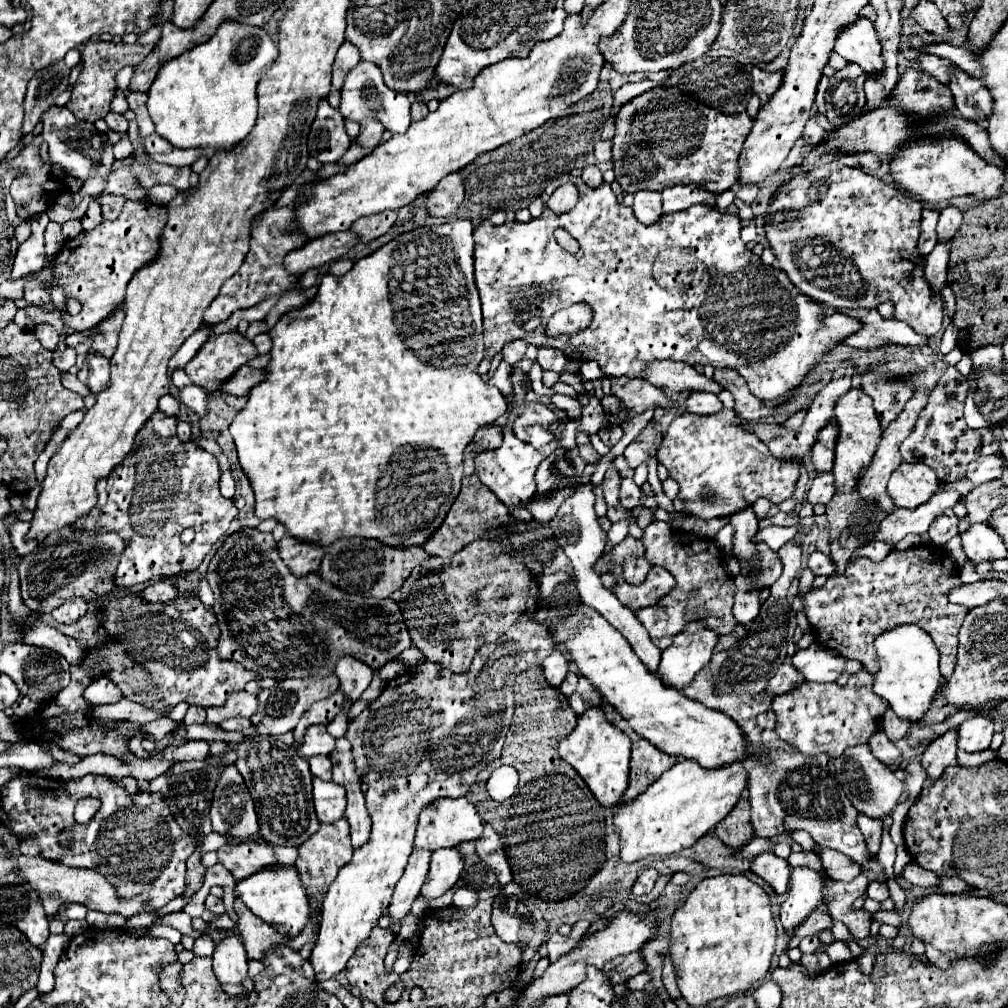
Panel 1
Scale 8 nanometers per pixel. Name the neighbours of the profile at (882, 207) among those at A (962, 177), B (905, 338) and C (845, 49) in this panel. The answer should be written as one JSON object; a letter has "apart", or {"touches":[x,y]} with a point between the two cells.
{"A":{"touches":[909,193]},"B":{"touches":[847,308]},"C":"apart"}

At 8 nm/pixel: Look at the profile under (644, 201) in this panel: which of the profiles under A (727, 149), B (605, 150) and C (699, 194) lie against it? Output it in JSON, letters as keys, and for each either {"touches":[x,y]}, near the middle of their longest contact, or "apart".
{"A":{"touches":[647,190]},"B":"apart","C":{"touches":[662,202]}}

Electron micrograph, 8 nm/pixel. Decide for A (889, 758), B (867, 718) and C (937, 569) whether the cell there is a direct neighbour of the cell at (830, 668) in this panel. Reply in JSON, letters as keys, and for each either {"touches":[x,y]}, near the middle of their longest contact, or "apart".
{"A":"apart","B":{"touches":[820,682]},"C":{"touches":[840,654]}}

